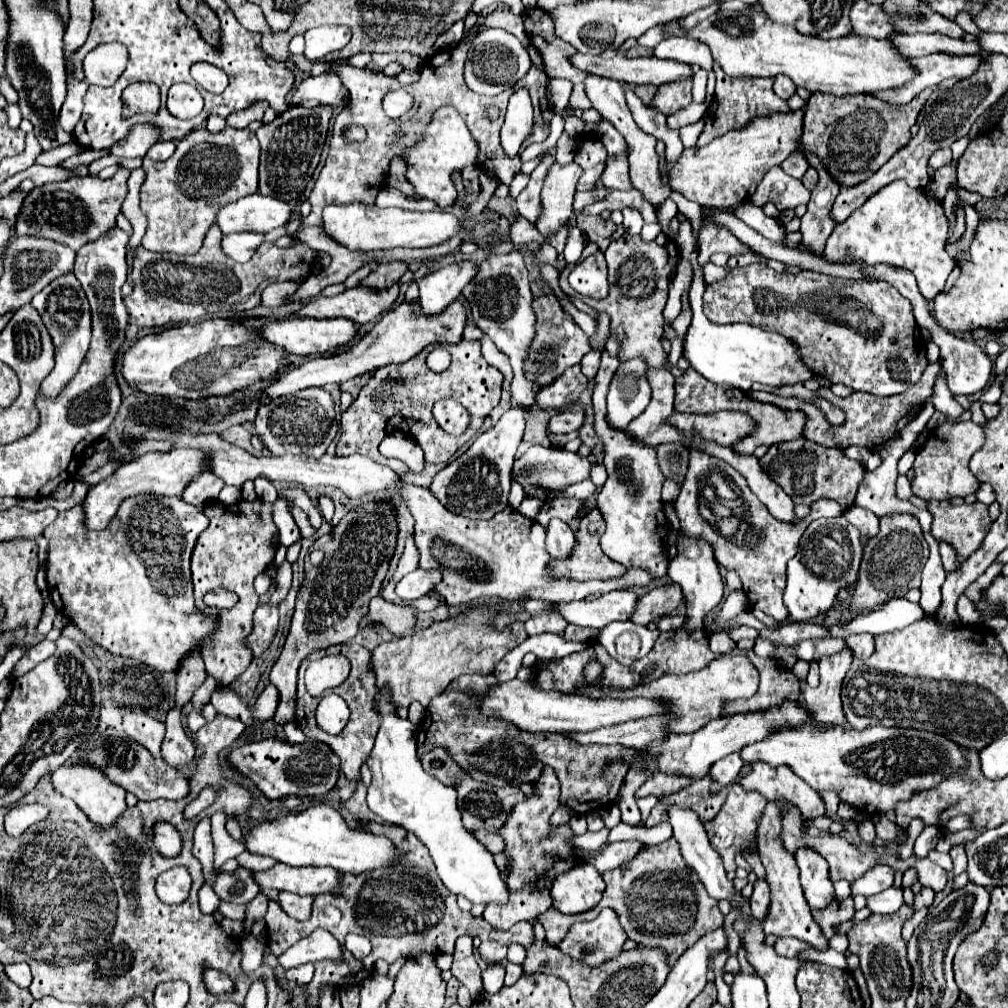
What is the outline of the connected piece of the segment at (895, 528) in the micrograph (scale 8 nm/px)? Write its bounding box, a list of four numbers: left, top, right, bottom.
[849,514,929,612]

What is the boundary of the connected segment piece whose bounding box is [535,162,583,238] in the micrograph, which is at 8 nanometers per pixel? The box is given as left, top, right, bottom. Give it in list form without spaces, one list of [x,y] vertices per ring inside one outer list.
[[[555,162],[553,170],[549,170],[543,192],[541,192],[541,214],[537,216],[535,228],[545,236],[555,236],[563,226],[569,224],[573,216],[573,194],[575,184],[579,182],[583,168],[575,162],[567,166],[559,166]]]

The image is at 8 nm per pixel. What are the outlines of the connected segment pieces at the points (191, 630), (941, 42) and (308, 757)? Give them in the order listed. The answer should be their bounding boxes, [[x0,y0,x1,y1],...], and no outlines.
[[45,494,213,672],[889,34,987,56],[229,738,341,800]]

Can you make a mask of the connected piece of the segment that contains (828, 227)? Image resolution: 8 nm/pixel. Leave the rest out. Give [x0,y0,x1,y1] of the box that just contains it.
[801,154,839,254]

